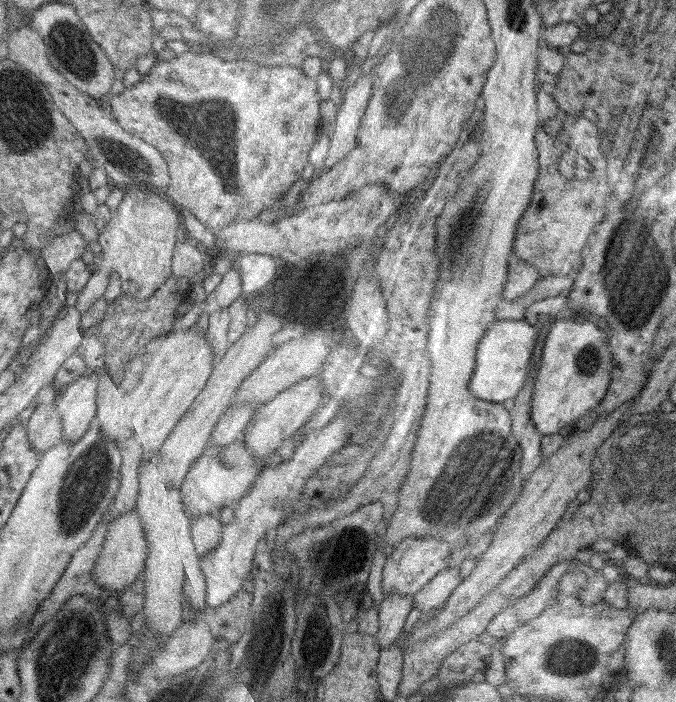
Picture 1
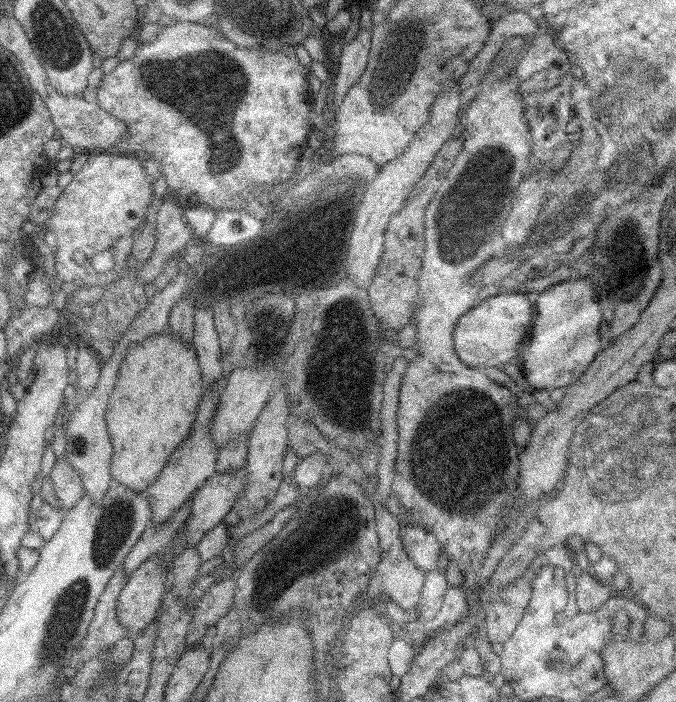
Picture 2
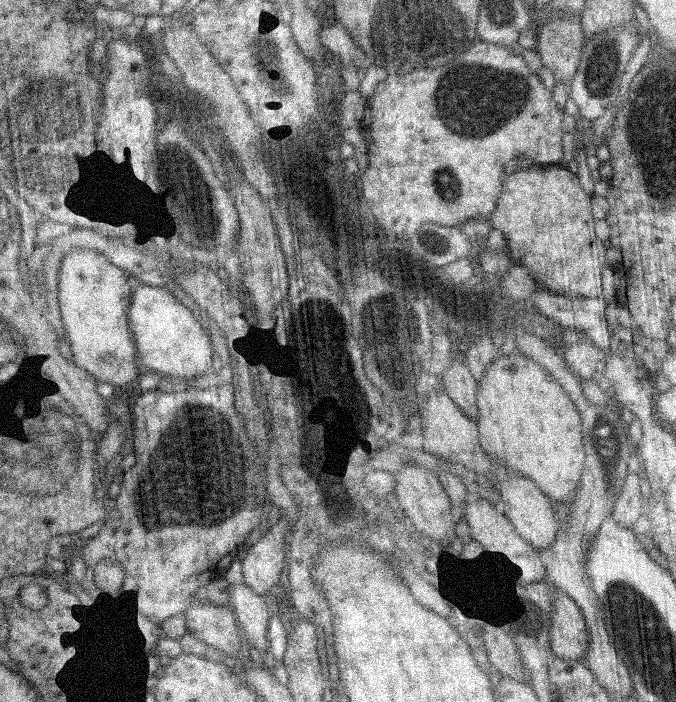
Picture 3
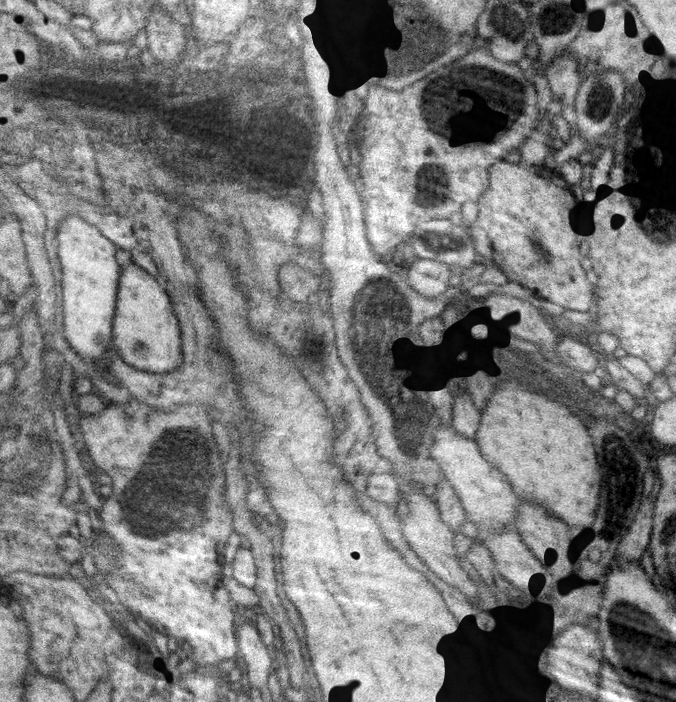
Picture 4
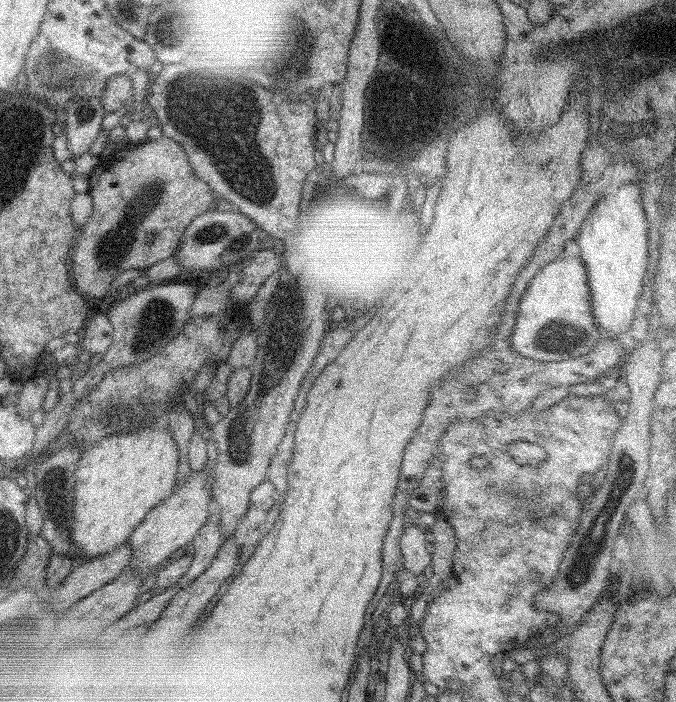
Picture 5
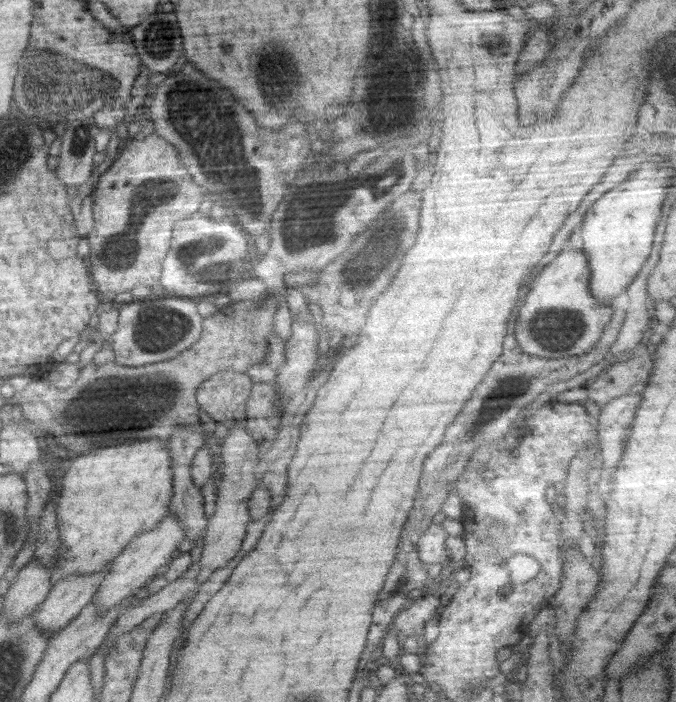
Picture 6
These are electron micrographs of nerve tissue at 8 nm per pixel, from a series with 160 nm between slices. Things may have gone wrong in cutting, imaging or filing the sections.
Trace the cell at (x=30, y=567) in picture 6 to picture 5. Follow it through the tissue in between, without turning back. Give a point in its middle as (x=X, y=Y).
(x=31, y=573)

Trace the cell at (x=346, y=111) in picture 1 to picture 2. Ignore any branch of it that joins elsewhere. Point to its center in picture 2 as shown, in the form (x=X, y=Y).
(x=352, y=59)

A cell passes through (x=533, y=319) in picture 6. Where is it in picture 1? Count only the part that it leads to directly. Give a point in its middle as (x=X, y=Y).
(x=501, y=363)

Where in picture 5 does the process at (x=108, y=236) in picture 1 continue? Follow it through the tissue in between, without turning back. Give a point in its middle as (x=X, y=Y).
(x=144, y=200)

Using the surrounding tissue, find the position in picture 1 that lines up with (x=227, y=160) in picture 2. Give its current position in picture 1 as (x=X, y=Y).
(x=245, y=205)

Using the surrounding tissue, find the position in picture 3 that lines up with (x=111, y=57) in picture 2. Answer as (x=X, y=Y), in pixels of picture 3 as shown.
(x=555, y=69)

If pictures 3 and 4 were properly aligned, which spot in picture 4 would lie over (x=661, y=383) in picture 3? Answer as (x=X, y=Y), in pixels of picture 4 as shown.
(x=666, y=393)

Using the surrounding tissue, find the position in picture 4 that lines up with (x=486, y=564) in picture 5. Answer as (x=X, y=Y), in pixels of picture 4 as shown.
(x=185, y=570)

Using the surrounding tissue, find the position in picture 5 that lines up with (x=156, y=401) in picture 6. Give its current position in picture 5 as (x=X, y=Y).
(x=153, y=407)

